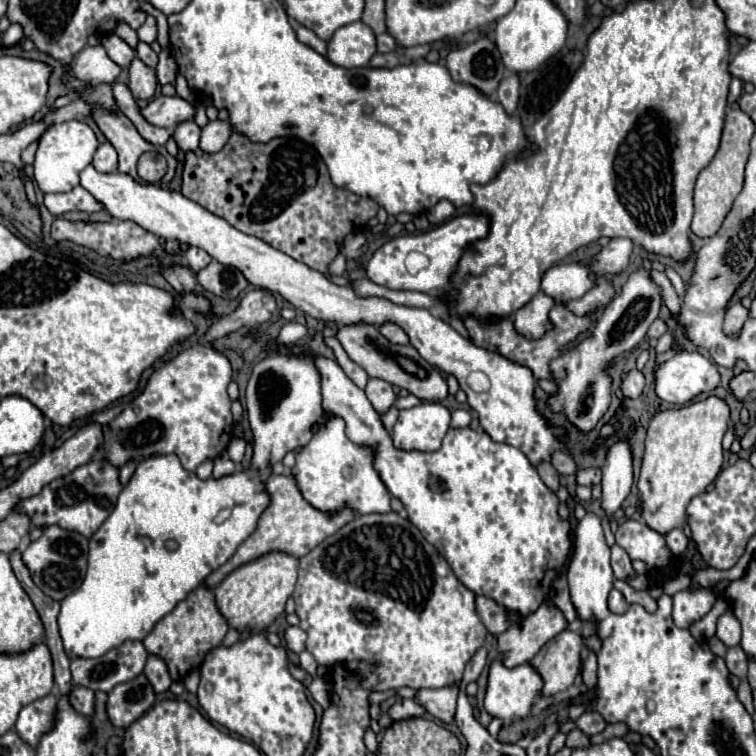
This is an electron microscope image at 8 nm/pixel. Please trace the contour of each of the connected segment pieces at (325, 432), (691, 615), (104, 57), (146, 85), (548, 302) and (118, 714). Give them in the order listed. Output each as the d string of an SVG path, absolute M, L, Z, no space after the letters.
M328 419L322 429L312 437L312 441L296 453L296 465L290 469L290 473L296 475L298 487L304 495L304 499L320 509L320 511L340 511L344 505L352 507L358 515L368 515L368 513L390 513L390 493L380 481L378 473L372 467L372 449L354 445L346 435L344 435L344 421L342 419Z
M700 589L696 593L680 591L672 599L674 599L674 611L672 611L674 623L678 627L690 627L710 611L710 607L716 601L716 595L712 595L708 589Z
M100 45L84 47L72 65L72 73L78 79L88 81L90 85L114 83L116 77L120 75L120 71L122 71L122 67L118 63L112 63L112 59L108 59L108 53Z
M134 57L130 63L130 75L128 75L128 87L134 95L134 99L142 99L148 101L154 97L156 93L156 73L154 69L150 69L146 63L142 63L142 59Z
M538 293L526 307L512 315L516 331L526 339L542 339L544 331L553 328L548 316L552 307L554 301L548 295Z
M140 673L136 679L128 683L116 685L108 693L108 701L106 701L108 721L112 723L112 727L128 727L146 709L152 707L154 697L156 693L152 691L152 685L148 683L144 673Z

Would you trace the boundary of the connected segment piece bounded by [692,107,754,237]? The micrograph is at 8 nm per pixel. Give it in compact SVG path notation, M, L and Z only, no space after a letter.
M730 107L726 111L726 121L724 121L724 133L722 133L722 143L714 159L706 169L700 171L696 189L694 189L694 219L692 219L692 231L698 237L712 237L724 217L728 215L736 195L742 191L744 185L744 167L750 155L750 139L754 135L754 123L752 119L738 107Z

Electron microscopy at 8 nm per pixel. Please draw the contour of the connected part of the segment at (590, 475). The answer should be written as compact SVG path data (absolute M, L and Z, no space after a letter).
M592 467L580 469L576 473L576 485L586 485L590 489L600 487L600 469L592 469Z

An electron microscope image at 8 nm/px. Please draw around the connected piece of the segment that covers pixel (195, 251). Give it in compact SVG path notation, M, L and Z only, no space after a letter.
M188 247L186 259L188 259L188 265L190 265L190 269L194 273L198 273L200 269L204 269L212 261L212 257L204 249L200 249L200 247Z

